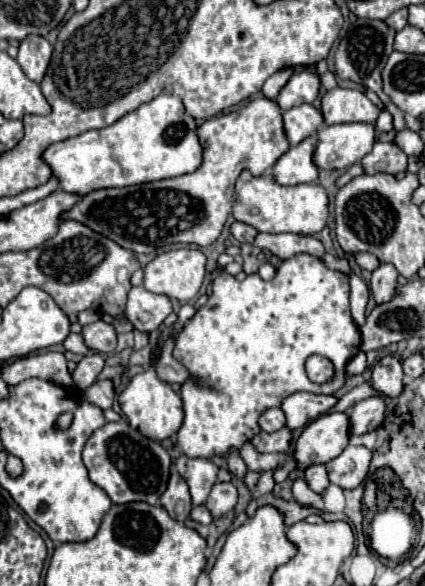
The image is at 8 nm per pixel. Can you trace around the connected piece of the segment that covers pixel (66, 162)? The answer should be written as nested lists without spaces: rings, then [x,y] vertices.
[[[160,93],[152,101],[142,103],[138,109],[126,113],[116,123],[104,129],[92,129],[78,137],[50,145],[42,153],[42,159],[48,163],[48,167],[52,169],[52,177],[60,181],[60,187],[66,193],[86,195],[90,191],[104,189],[104,187],[128,187],[128,185],[140,185],[140,183],[150,183],[150,181],[160,181],[160,179],[192,173],[202,163],[202,147],[196,135],[196,123],[184,111],[182,101],[176,95]]]

